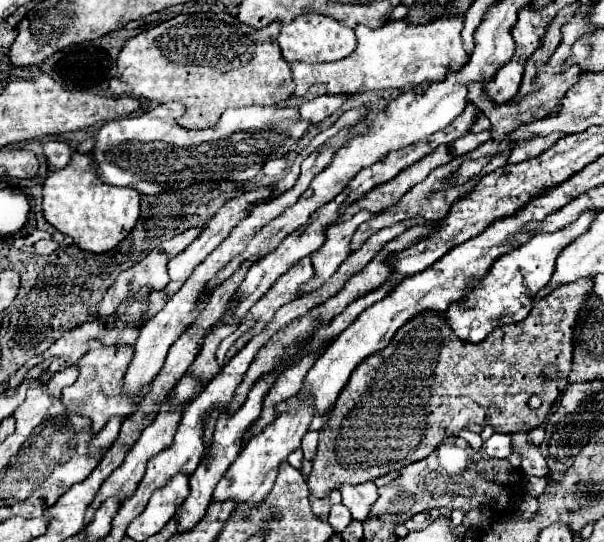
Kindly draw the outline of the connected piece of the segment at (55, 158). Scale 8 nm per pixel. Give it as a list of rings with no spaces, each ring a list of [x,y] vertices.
[[[47,141],[43,145],[45,149],[45,157],[51,165],[51,169],[61,169],[69,163],[71,159],[71,147],[67,143],[61,143],[61,141]]]

